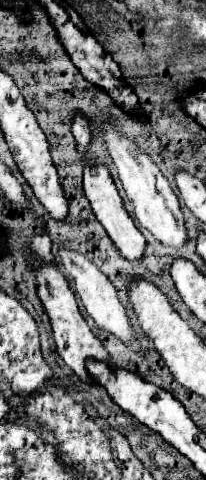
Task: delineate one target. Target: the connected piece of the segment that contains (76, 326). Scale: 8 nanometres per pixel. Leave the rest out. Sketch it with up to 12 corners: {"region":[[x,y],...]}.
{"region":[[32,240],[42,268],[38,296],[60,358],[96,384],[86,362],[110,362],[82,318],[74,292],[54,268],[52,240]]}

